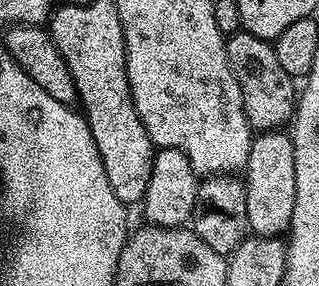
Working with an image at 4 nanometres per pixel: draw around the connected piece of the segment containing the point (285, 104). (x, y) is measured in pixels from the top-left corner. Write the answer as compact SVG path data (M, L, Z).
M239 30L227 37L226 53L237 74L245 114L251 127L259 132L273 131L287 125L296 111L298 90L295 79L281 66L273 43L256 38L248 31Z

